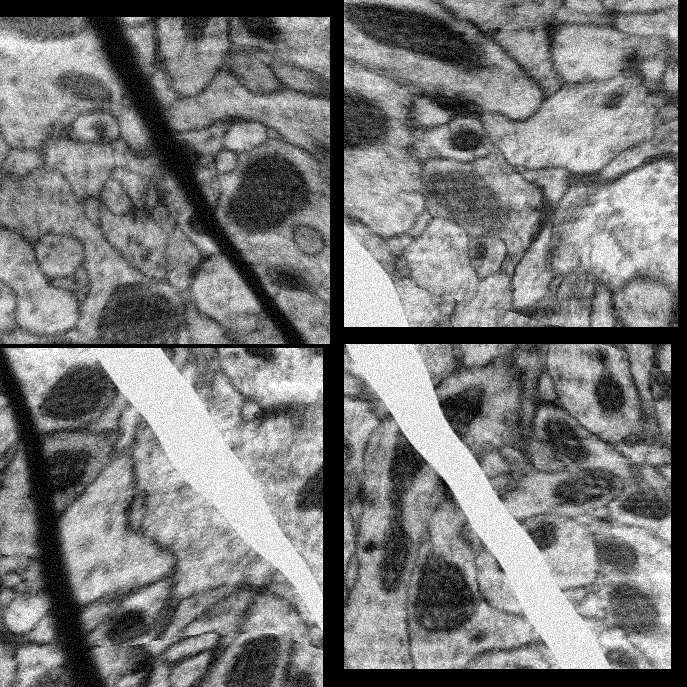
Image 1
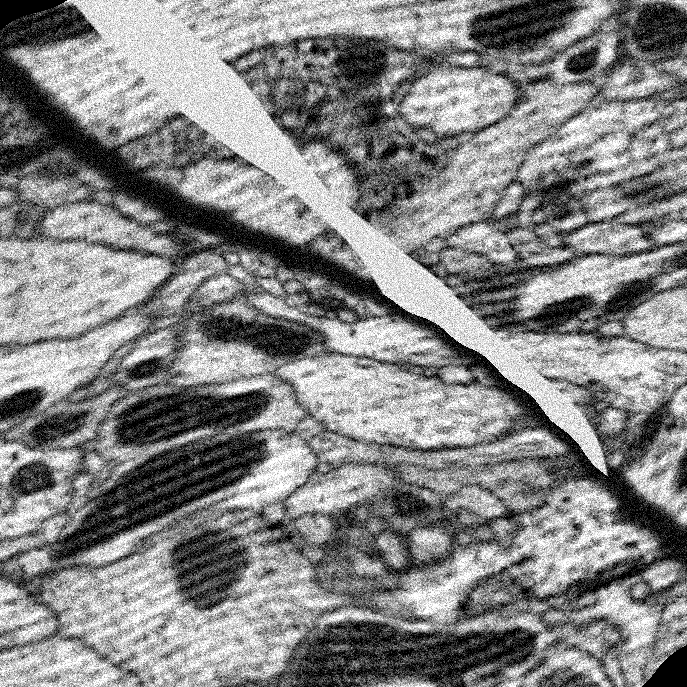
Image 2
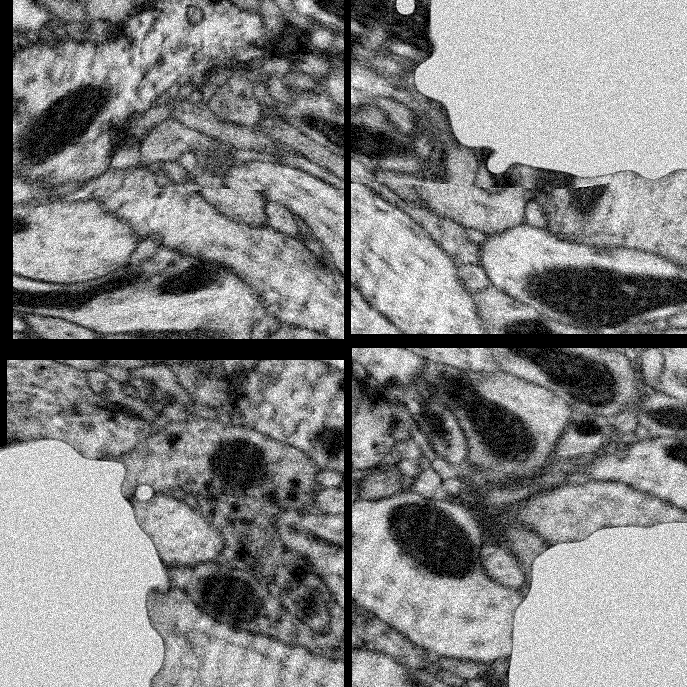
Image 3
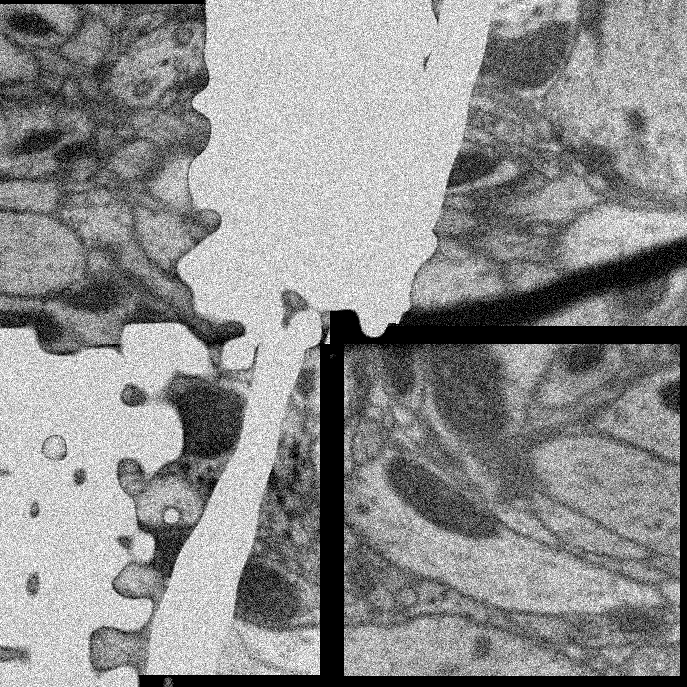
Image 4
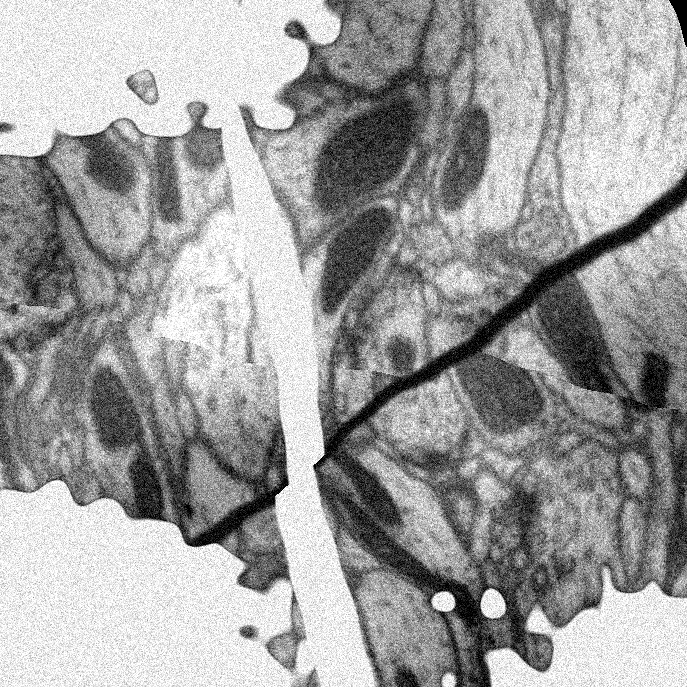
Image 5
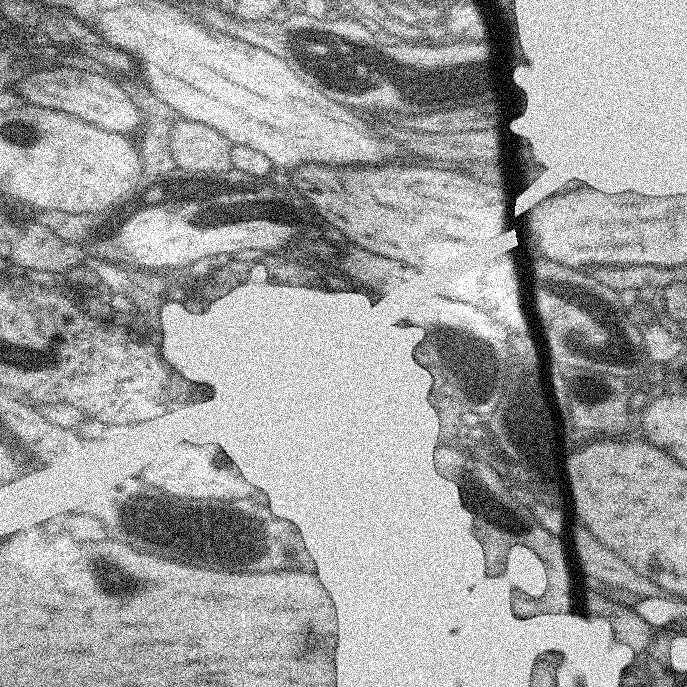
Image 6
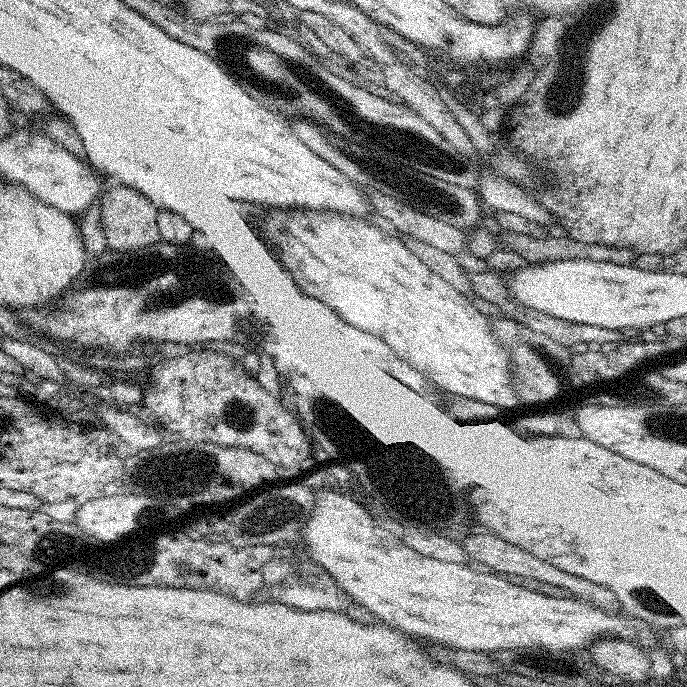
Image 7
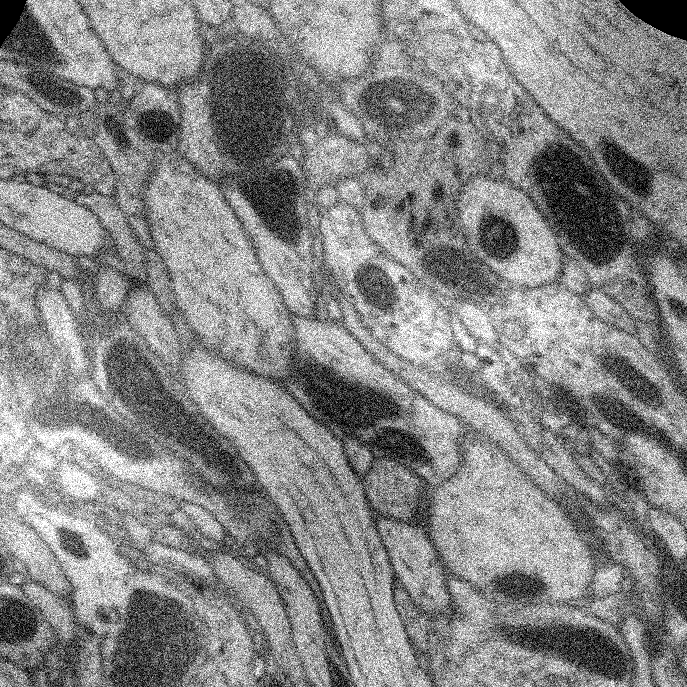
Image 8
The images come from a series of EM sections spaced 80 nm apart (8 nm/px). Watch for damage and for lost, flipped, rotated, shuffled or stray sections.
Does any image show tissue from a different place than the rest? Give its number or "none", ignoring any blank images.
1

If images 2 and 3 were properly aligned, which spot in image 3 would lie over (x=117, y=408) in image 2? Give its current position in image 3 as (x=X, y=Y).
(x=607, y=402)

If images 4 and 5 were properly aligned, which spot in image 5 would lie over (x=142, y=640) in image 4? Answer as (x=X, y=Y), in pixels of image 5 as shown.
(x=665, y=328)

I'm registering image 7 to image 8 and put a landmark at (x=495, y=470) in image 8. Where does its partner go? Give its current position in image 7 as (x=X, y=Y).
(x=61, y=309)

